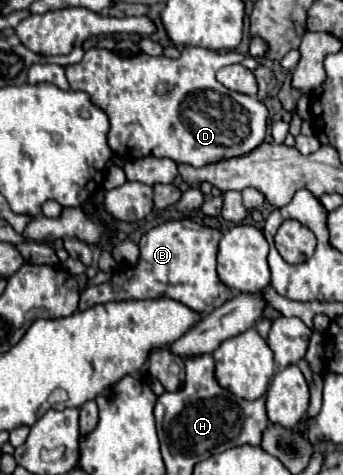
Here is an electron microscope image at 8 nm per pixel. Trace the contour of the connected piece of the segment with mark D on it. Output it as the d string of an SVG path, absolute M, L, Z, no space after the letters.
M185 47L181 51L181 57L179 59L167 59L167 57L151 57L147 53L137 53L135 57L121 57L109 49L89 49L85 51L81 63L77 65L69 65L65 67L65 73L67 73L67 81L71 85L73 91L85 91L89 93L93 105L97 105L99 109L103 109L109 117L109 133L107 133L107 143L111 147L111 151L117 155L117 157L125 157L129 155L131 159L137 159L137 157L169 157L173 159L175 163L189 163L189 165L195 168L201 168L209 163L217 163L217 161L223 161L223 159L229 159L229 157L241 157L245 153L251 153L253 149L257 149L263 141L265 141L265 135L267 135L267 107L255 99L255 97L249 97L249 95L243 95L243 93L237 93L237 91L229 91L225 89L223 85L217 83L215 79L215 73L219 71L219 67L225 67L225 65L231 65L231 63L237 63L237 61L243 61L247 55L243 53L235 53L235 51L229 51L229 53L215 53L215 51L209 51L209 49L203 49L203 47Z

